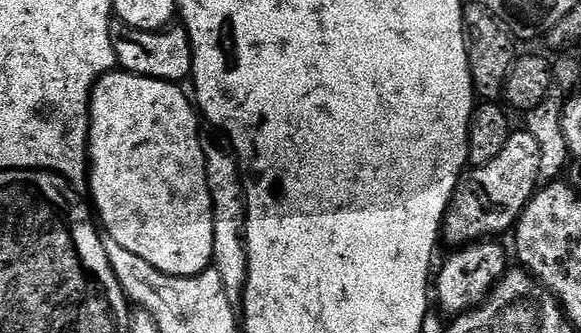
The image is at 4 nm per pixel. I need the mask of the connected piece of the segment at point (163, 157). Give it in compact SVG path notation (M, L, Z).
M114 72L105 74L93 86L93 95L89 98L89 165L91 167L89 172L89 181L87 183L88 189L93 189L93 198L91 197L92 205L95 207L96 217L99 219L100 225L103 227L104 233L115 240L115 244L123 244L123 248L127 248L127 252L131 252L135 256L139 256L142 260L147 260L147 264L151 264L159 272L163 272L167 276L183 276L190 278L191 276L199 276L204 270L210 269L213 264L213 201L211 200L211 192L207 184L207 172L205 171L205 152L206 147L201 146L201 142L197 139L197 118L199 122L199 114L195 109L194 103L187 95L181 91L182 87L175 82L164 82L158 78L144 78L138 74L126 74L124 72Z

